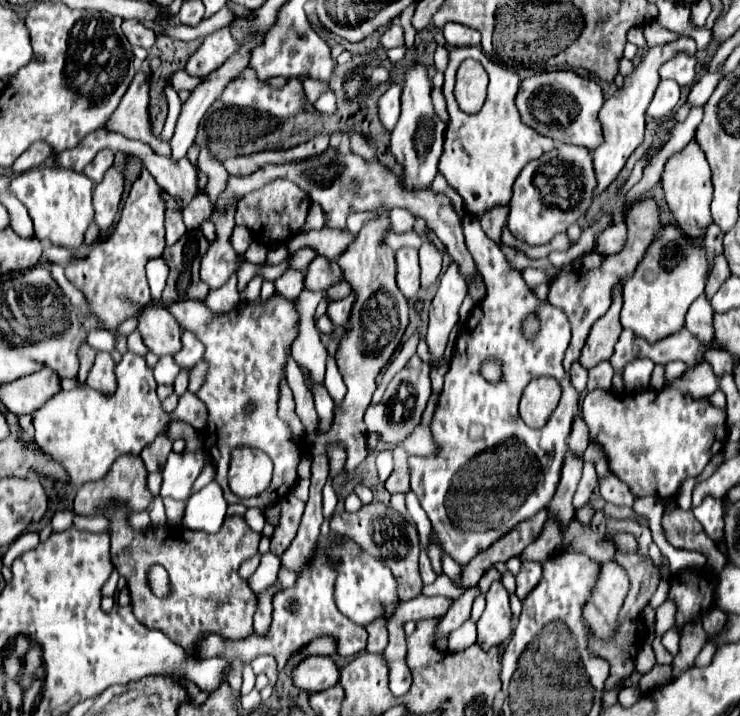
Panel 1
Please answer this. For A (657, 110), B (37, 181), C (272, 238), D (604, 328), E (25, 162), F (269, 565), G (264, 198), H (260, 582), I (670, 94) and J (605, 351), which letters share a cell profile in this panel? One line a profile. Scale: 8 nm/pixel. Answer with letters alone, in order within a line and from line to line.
A I
B
C G
D J
E
F H

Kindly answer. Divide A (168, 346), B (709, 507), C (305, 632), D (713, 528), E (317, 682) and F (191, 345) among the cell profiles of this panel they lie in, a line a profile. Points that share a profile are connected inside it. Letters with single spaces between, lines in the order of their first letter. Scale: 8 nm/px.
A
B D
C
E
F

